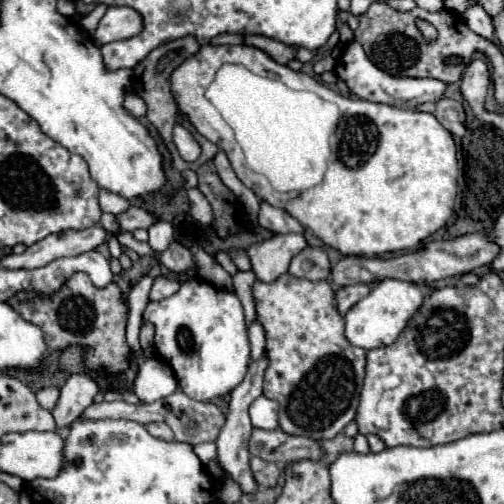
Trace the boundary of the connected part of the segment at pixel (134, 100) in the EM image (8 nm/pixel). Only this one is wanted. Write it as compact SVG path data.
M136 94L126 96L124 106L126 106L126 110L130 110L130 112L132 112L134 116L138 116L138 118L146 114L146 102L144 102L140 96L136 96Z

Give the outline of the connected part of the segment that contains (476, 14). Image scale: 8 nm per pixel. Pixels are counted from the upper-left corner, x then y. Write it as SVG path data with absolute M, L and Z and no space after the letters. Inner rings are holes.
M472 6L470 10L466 10L464 20L466 20L468 28L470 28L472 32L476 32L478 36L482 36L482 38L486 38L486 40L492 40L492 38L494 38L492 18L484 12L482 6Z

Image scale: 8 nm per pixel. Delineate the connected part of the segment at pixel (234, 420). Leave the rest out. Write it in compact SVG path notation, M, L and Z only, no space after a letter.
M266 352L260 360L250 362L250 368L244 376L244 380L230 392L230 402L228 402L228 414L226 414L226 422L216 438L216 446L218 446L218 464L224 468L226 474L230 474L246 494L254 494L258 490L258 484L252 476L250 470L250 456L248 456L248 440L250 440L250 432L252 432L252 424L250 424L250 416L248 416L248 408L250 404L262 396L262 380L264 380L264 370L266 370Z

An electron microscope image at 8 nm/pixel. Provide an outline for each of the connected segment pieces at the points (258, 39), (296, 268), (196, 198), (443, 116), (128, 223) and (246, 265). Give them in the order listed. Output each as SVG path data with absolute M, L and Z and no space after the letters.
M246 36L244 38L244 44L246 46L254 46L254 48L260 48L262 52L266 52L274 62L278 64L286 64L288 60L294 58L294 48L292 46L286 46L282 42L276 42L276 40L270 40L266 36Z
M308 246L298 256L294 256L288 274L296 278L306 278L312 282L326 280L326 254L320 248Z
M190 188L188 198L190 198L190 214L192 214L192 218L196 218L204 226L212 226L214 224L214 212L212 212L206 196L198 188Z
M442 98L438 104L436 104L436 112L434 112L436 120L454 136L464 136L466 128L464 128L464 122L466 122L466 110L464 110L464 104L462 102L456 102L456 100L450 100L450 98Z
M130 206L126 212L116 214L116 224L120 228L120 232L134 232L138 228L150 228L150 224L156 222L156 216L148 214L146 210L142 210L140 206Z
M232 248L229 252L229 256L237 266L238 270L248 271L251 269L250 260L244 251Z

